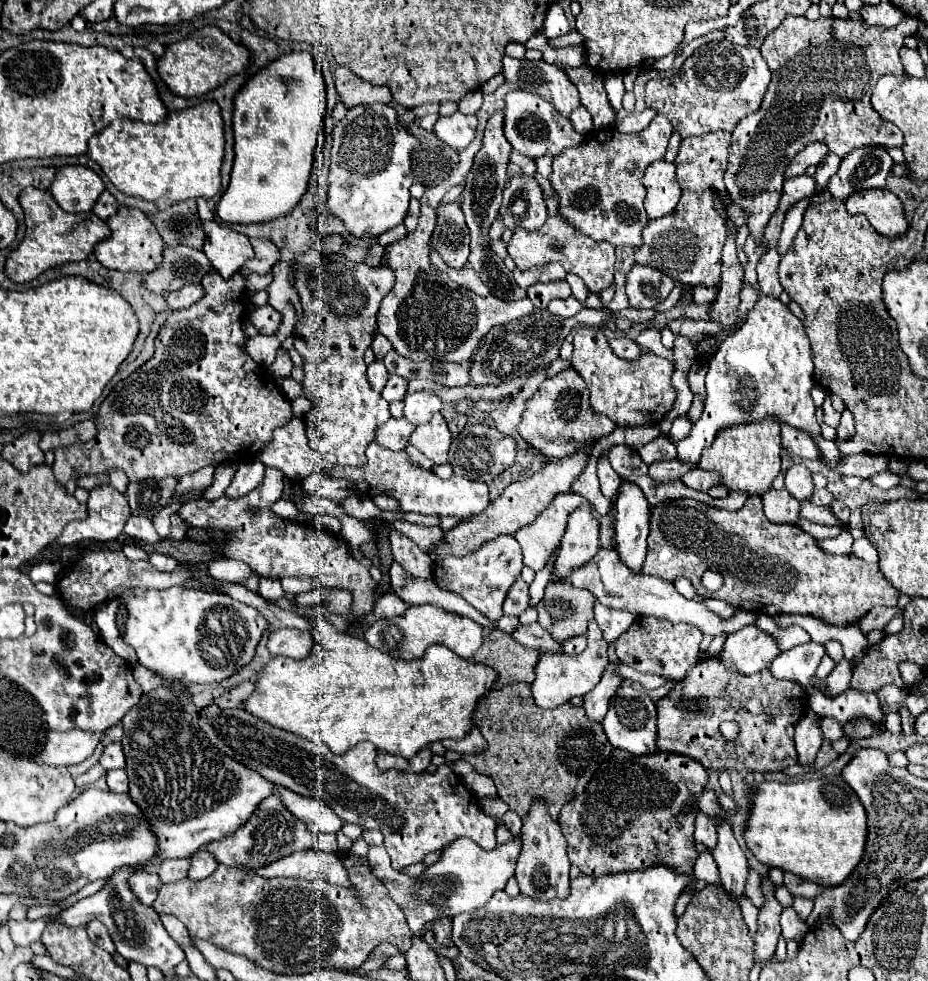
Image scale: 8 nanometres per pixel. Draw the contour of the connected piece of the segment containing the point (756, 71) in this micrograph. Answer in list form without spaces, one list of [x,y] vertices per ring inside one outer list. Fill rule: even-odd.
[[[727,40],[709,42],[697,48],[677,74],[659,78],[657,84],[647,84],[645,104],[647,108],[661,112],[681,138],[703,136],[717,130],[733,132],[741,118],[757,112],[769,80],[771,72],[757,48],[729,44]],[[671,79],[683,82],[671,84]]]

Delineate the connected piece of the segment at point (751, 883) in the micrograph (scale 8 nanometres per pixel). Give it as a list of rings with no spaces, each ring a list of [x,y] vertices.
[[[751,868],[749,870],[749,876],[747,876],[747,884],[745,884],[745,896],[757,906],[757,908],[761,908],[761,904],[763,904],[763,896],[761,896],[761,890],[759,890],[759,874]]]

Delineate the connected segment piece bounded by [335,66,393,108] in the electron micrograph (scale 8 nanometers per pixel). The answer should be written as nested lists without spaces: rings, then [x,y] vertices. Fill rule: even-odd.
[[[339,66],[335,70],[335,86],[337,86],[339,100],[343,100],[347,108],[353,108],[357,104],[373,104],[373,102],[391,104],[393,102],[389,88],[371,84],[359,78],[355,72],[351,72],[345,66]]]

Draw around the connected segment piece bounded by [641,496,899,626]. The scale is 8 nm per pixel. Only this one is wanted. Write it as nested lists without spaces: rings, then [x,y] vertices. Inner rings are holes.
[[[751,496],[739,512],[727,512],[691,498],[673,498],[651,508],[651,532],[641,574],[657,576],[667,582],[687,578],[701,598],[719,598],[735,608],[739,606],[741,610],[751,610],[755,614],[809,614],[837,626],[857,622],[875,606],[897,606],[899,598],[899,592],[881,576],[877,564],[867,564],[855,556],[831,556],[799,526],[769,522],[757,496]],[[705,570],[719,570],[723,574],[725,582],[721,590],[709,592],[699,584]]]

